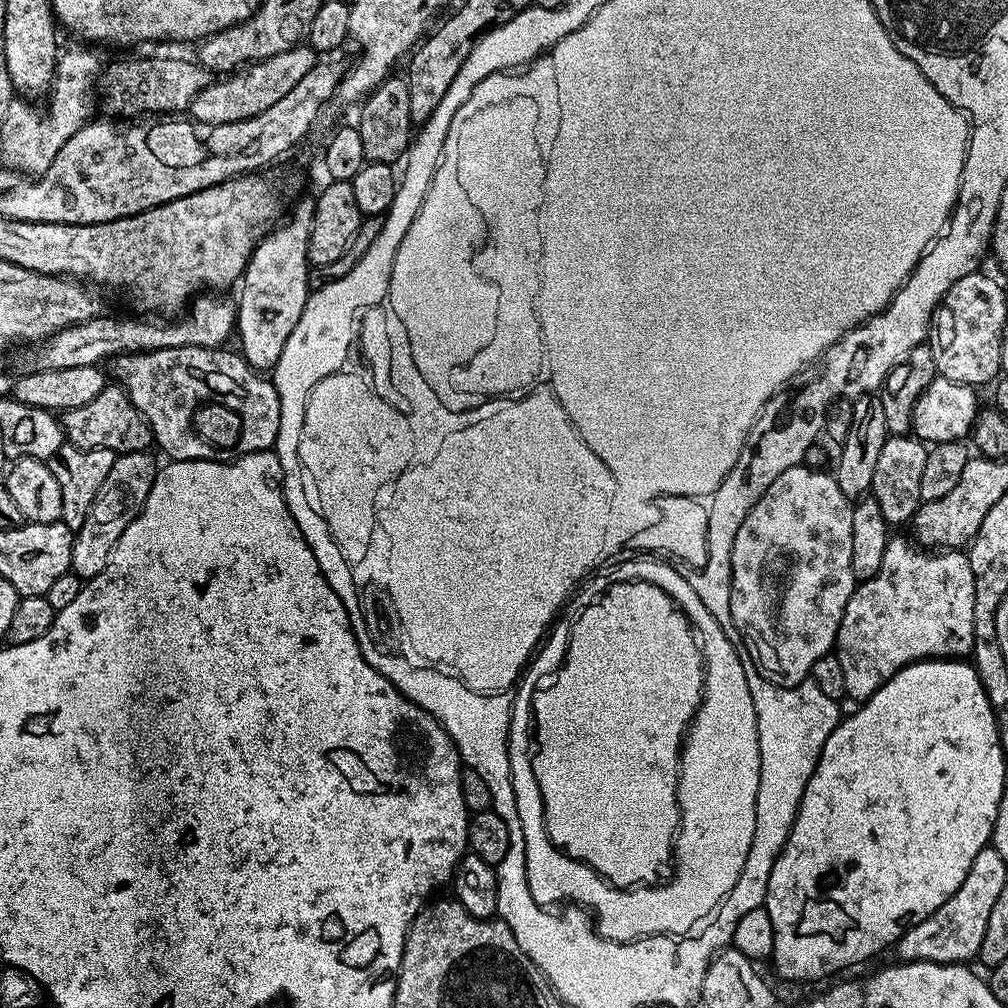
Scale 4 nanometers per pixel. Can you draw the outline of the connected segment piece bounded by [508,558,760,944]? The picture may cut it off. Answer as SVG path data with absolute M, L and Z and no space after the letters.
M624 558L617 564L620 565L608 576L609 585L641 580L650 586L658 586L658 590L665 592L675 602L677 608L684 613L688 623L692 625L697 637L702 641L704 694L700 697L700 708L692 717L688 731L684 733L684 747L680 750L680 781L676 795L676 801L680 804L680 826L674 841L676 877L673 878L672 884L657 883L655 886L615 888L590 866L586 866L580 860L570 858L550 842L550 834L546 830L546 810L538 786L538 777L534 774L540 737L536 703L539 700L539 694L545 693L546 686L554 682L556 677L554 661L566 654L568 645L565 641L570 634L574 634L575 615L570 614L568 617L565 615L555 621L546 643L535 653L530 664L530 672L532 668L537 681L526 678L516 689L516 697L512 703L512 725L508 731L508 753L510 754L510 770L514 778L514 798L518 802L518 818L522 822L522 838L526 838L526 882L530 886L530 894L534 902L545 906L556 906L552 904L560 904L563 900L569 900L567 902L569 905L579 906L591 913L594 917L594 927L603 940L612 940L616 944L628 944L632 940L647 941L648 936L684 938L689 934L699 934L702 930L706 930L706 926L715 922L717 914L720 913L720 907L726 902L730 890L734 890L738 882L738 874L742 874L742 866L746 866L746 858L754 842L758 782L760 781L760 739L758 738L758 718L754 710L754 698L750 692L750 685L746 682L746 670L742 670L744 656L741 649L737 641L726 638L718 618L714 618L714 614L710 614L710 610L702 603L702 598L698 598L698 593L694 590L694 586L690 586L683 571L670 566L664 560Z

